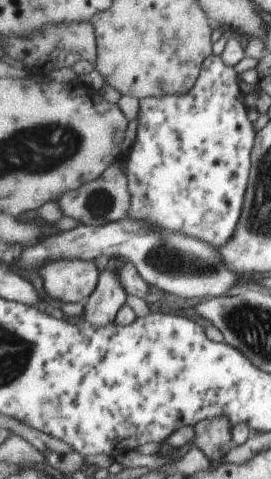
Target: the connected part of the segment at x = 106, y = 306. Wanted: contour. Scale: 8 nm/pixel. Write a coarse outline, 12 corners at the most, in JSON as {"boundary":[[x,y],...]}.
{"boundary":[[103,257],[84,321],[109,326],[124,304],[121,259]]}

